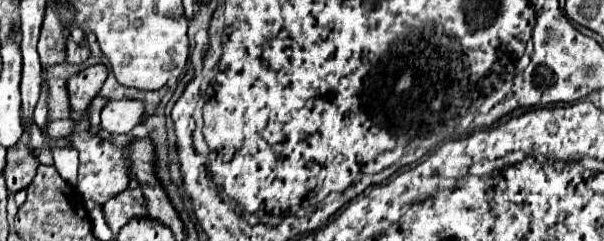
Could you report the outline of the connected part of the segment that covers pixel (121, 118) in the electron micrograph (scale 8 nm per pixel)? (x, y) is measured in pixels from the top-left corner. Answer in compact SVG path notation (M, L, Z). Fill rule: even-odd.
M108 101L102 109L100 127L108 133L130 133L144 113L144 105L140 101Z

